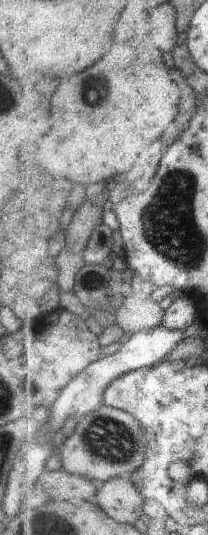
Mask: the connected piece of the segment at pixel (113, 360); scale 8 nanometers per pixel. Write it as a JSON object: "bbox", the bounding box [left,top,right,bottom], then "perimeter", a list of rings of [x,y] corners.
{"bbox":[53,322,185,426],"perimeter":[[[161,322],[154,327],[143,329],[121,346],[121,350],[114,355],[107,355],[107,358],[101,358],[99,362],[95,362],[89,370],[85,370],[81,376],[77,376],[75,382],[71,382],[65,392],[61,394],[61,398],[57,400],[55,406],[55,418],[53,424],[61,426],[67,416],[87,416],[89,412],[95,412],[101,402],[103,402],[103,394],[109,388],[111,383],[114,383],[120,376],[131,371],[136,371],[148,366],[153,366],[157,363],[163,363],[165,358],[185,340],[185,331],[183,329],[172,329],[165,322]]]}

